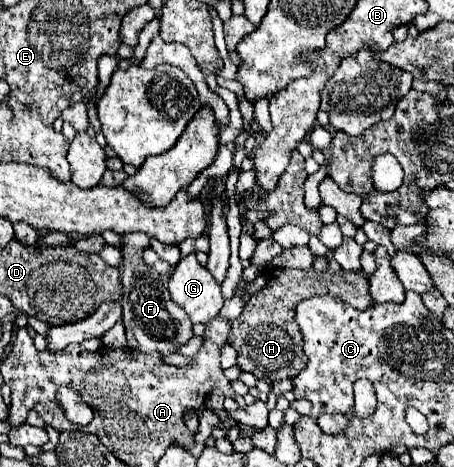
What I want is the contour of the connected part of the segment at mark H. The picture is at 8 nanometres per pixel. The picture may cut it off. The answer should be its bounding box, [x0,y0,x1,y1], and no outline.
[228,267,372,381]

